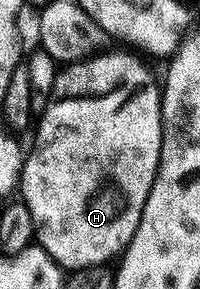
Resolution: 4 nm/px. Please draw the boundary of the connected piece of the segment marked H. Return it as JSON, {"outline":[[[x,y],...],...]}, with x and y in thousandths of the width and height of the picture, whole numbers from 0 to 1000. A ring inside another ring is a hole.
{"outline":[[[605,173],[625,180],[565,180],[535,194],[530,187],[490,187],[480,194],[460,194],[435,208],[390,208],[375,221],[350,221],[320,242],[290,246],[285,253],[285,280],[275,284],[275,298],[265,301],[265,329],[255,343],[240,349],[245,360],[225,374],[225,391],[200,391],[195,426],[180,433],[185,443],[185,474],[165,484],[165,512],[170,526],[120,543],[105,588],[95,599],[95,671],[100,689],[125,699],[135,723],[150,727],[155,754],[165,758],[165,782],[175,792],[175,830],[180,841],[220,865],[220,872],[245,882],[245,889],[280,907],[280,913],[305,917],[310,931],[325,934],[380,934],[395,927],[465,927],[480,913],[520,913],[530,907],[560,903],[560,886],[580,879],[600,858],[625,858],[645,841],[660,837],[665,817],[670,824],[690,813],[685,785],[695,782],[695,768],[705,765],[705,744],[715,740],[715,713],[735,699],[735,671],[755,657],[755,644],[765,640],[765,619],[775,616],[775,602],[785,599],[785,564],[795,561],[795,547],[805,543],[805,325],[810,308],[795,301],[790,280],[785,291],[765,280],[765,263],[755,253],[725,239],[730,211],[710,204],[700,190],[670,187],[645,173]]]}

